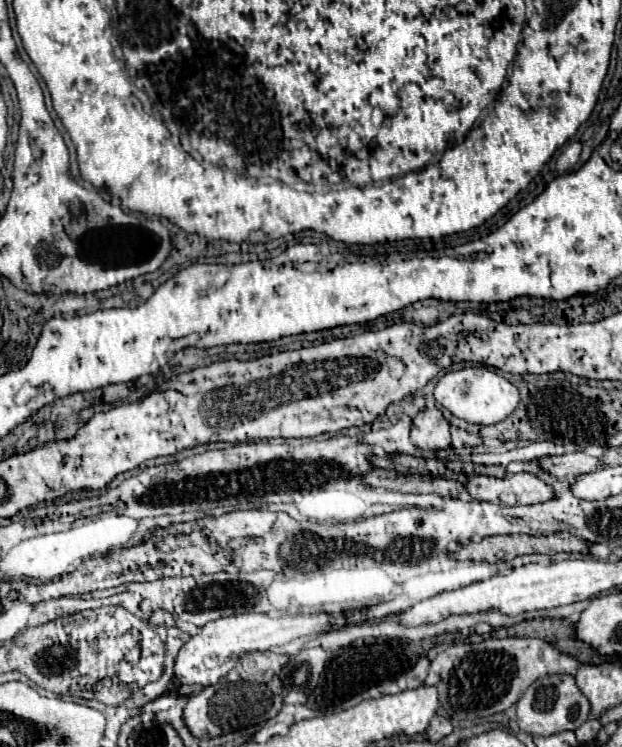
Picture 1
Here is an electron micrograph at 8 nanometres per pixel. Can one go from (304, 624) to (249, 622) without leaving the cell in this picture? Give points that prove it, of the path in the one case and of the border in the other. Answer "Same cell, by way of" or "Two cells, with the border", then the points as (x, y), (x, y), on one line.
Same cell, by way of (276, 625)

